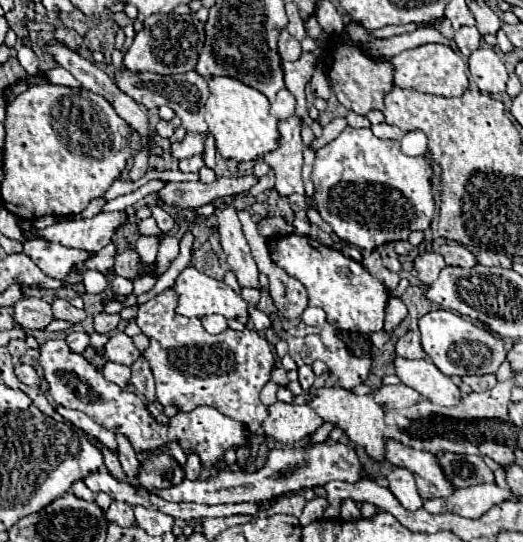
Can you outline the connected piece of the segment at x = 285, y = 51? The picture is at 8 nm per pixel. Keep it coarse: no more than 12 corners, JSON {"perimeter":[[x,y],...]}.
{"perimeter":[[287,29],[279,37],[279,55],[283,61],[301,57],[301,43]]}

